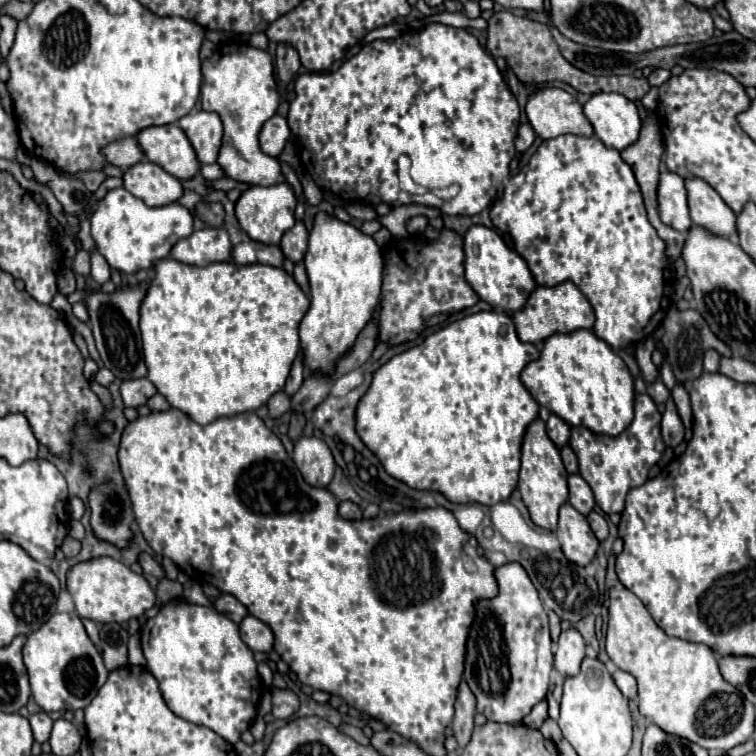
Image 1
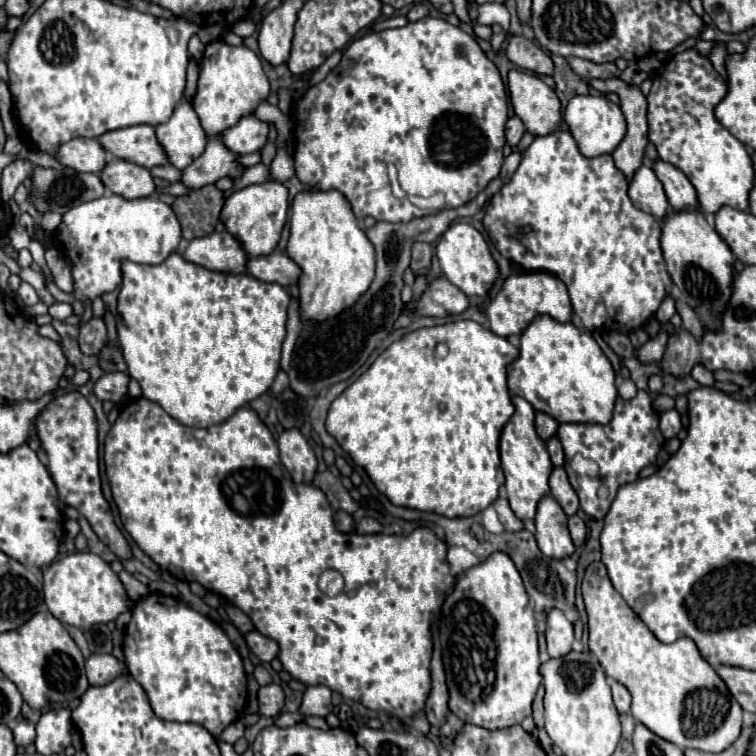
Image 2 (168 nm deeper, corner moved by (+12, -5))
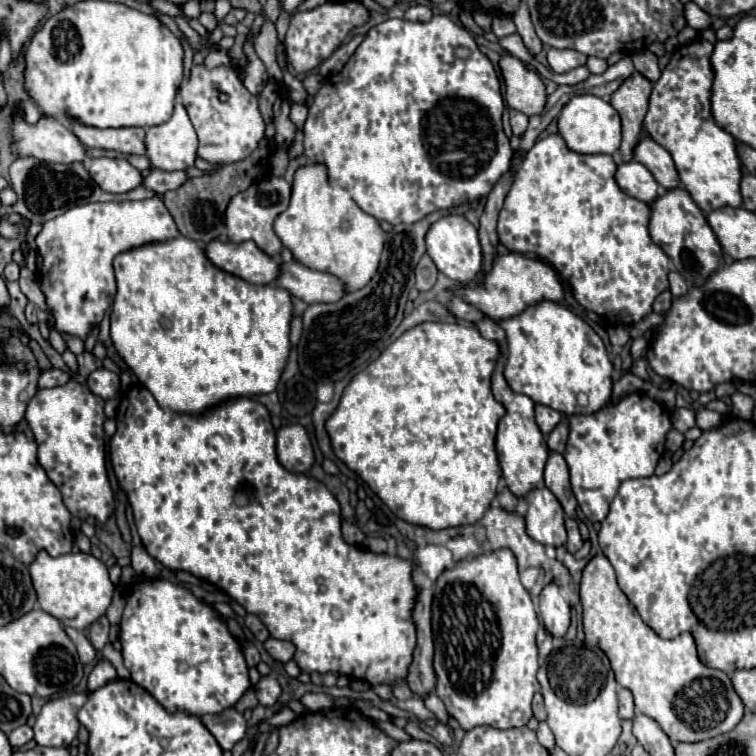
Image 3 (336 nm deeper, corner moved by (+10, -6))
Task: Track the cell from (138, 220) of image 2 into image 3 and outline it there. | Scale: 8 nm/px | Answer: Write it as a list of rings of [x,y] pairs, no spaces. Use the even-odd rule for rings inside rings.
[[[160,197],[122,203],[88,203],[46,221],[36,237],[38,251],[44,257],[38,281],[54,311],[56,329],[86,339],[92,325],[102,321],[104,311],[116,295],[112,259],[122,251],[148,243],[164,243],[174,237],[178,237],[178,227]]]

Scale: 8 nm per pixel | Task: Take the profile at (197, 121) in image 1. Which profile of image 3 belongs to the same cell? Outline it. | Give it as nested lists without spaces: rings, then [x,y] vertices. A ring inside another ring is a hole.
[[[180,97],[176,101],[174,115],[166,123],[146,131],[146,149],[148,159],[156,169],[176,171],[194,167],[198,157],[198,137]]]

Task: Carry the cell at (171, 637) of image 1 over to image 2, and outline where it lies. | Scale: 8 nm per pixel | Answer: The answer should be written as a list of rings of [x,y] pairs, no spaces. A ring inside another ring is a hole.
[[[148,594],[138,600],[124,634],[124,660],[130,676],[146,690],[150,706],[158,718],[202,724],[216,738],[228,724],[240,718],[240,708],[246,704],[246,674],[242,658],[218,624],[184,602],[164,594]]]

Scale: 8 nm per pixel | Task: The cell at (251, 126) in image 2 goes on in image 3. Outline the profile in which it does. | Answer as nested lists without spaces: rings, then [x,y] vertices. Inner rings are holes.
[[[194,65],[190,69],[190,79],[180,87],[180,93],[184,97],[190,121],[198,133],[198,157],[210,163],[236,163],[246,159],[258,147],[266,125],[258,109],[258,99],[246,91],[236,71],[228,67],[208,71],[204,65]],[[220,91],[228,93],[226,103],[218,99]]]

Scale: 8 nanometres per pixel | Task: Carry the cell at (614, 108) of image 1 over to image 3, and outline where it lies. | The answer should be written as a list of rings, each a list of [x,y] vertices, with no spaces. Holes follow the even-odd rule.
[[[594,95],[572,97],[560,111],[558,131],[572,151],[584,153],[584,155],[592,155],[592,153],[614,155],[622,141],[622,125],[620,125],[618,111],[608,101]]]

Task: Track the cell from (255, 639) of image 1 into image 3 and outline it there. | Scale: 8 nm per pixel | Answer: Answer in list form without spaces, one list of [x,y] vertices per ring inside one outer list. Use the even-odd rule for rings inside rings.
[[[272,637],[268,641],[264,641],[264,649],[268,651],[268,655],[272,659],[282,661],[282,663],[290,661],[294,655],[294,645],[290,641],[280,641],[280,639],[272,639]]]

